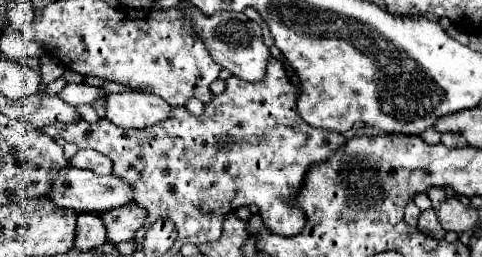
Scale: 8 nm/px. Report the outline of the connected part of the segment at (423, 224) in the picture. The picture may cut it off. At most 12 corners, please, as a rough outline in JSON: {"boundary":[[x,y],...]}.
{"boundary":[[433,209],[419,215],[419,231],[441,239],[445,235]]}

